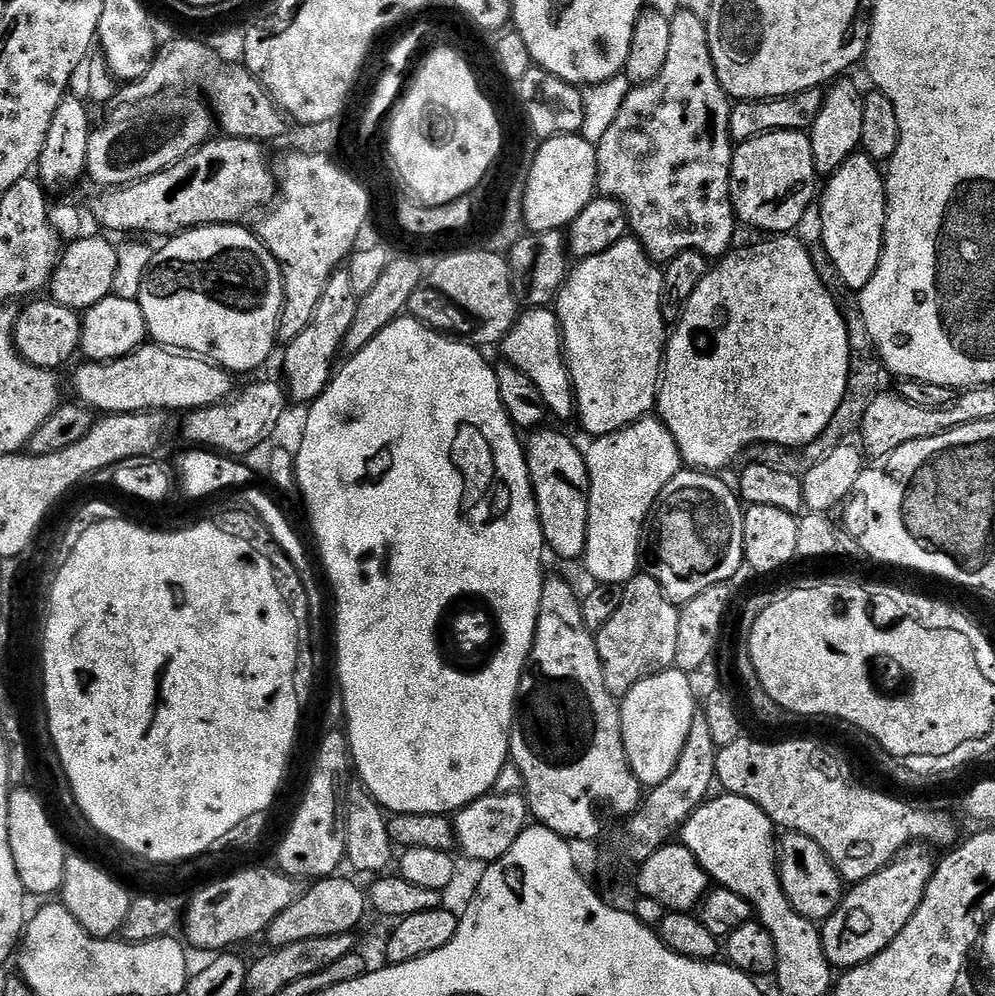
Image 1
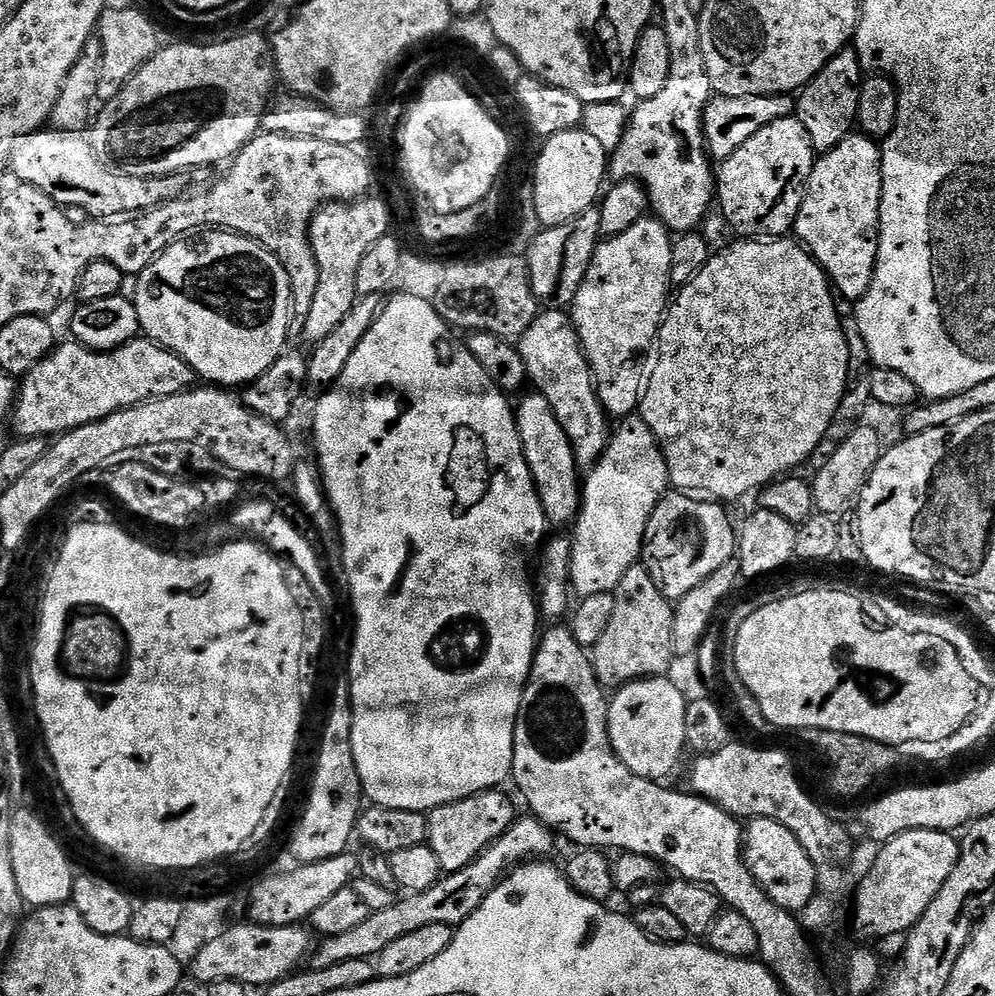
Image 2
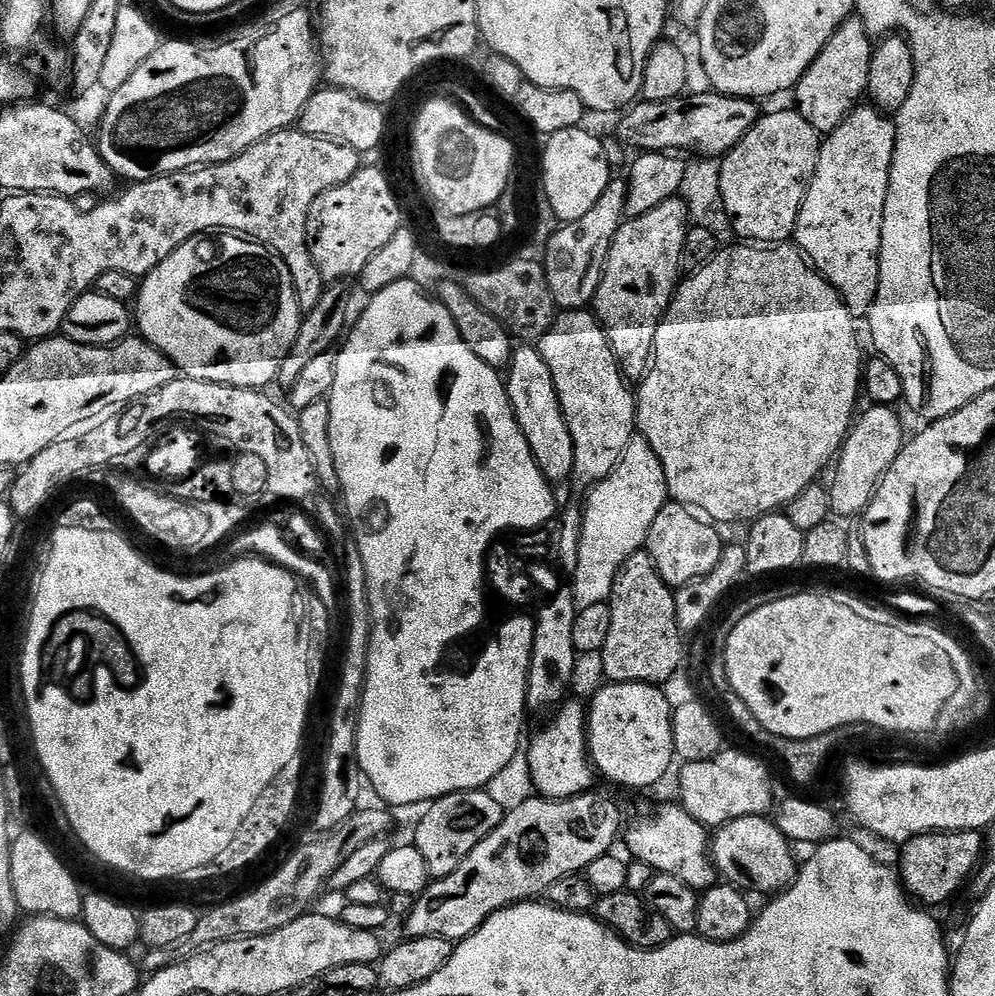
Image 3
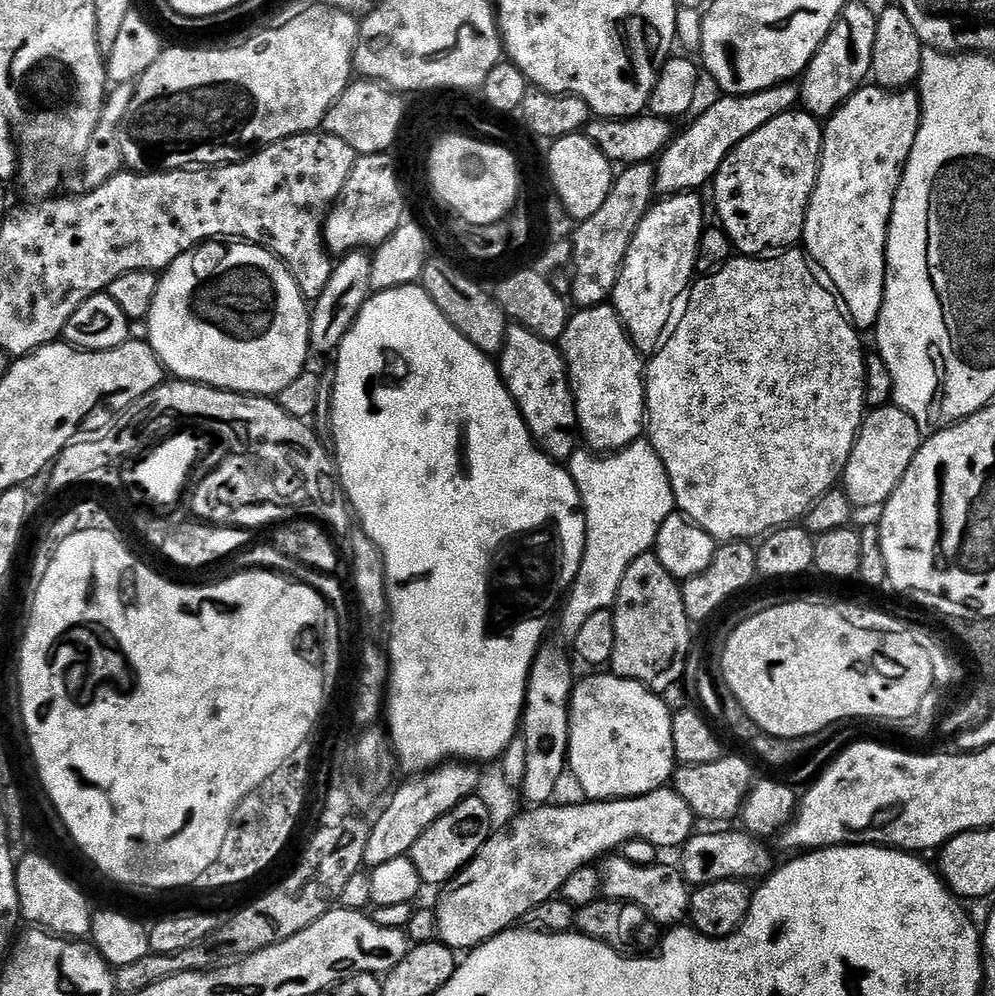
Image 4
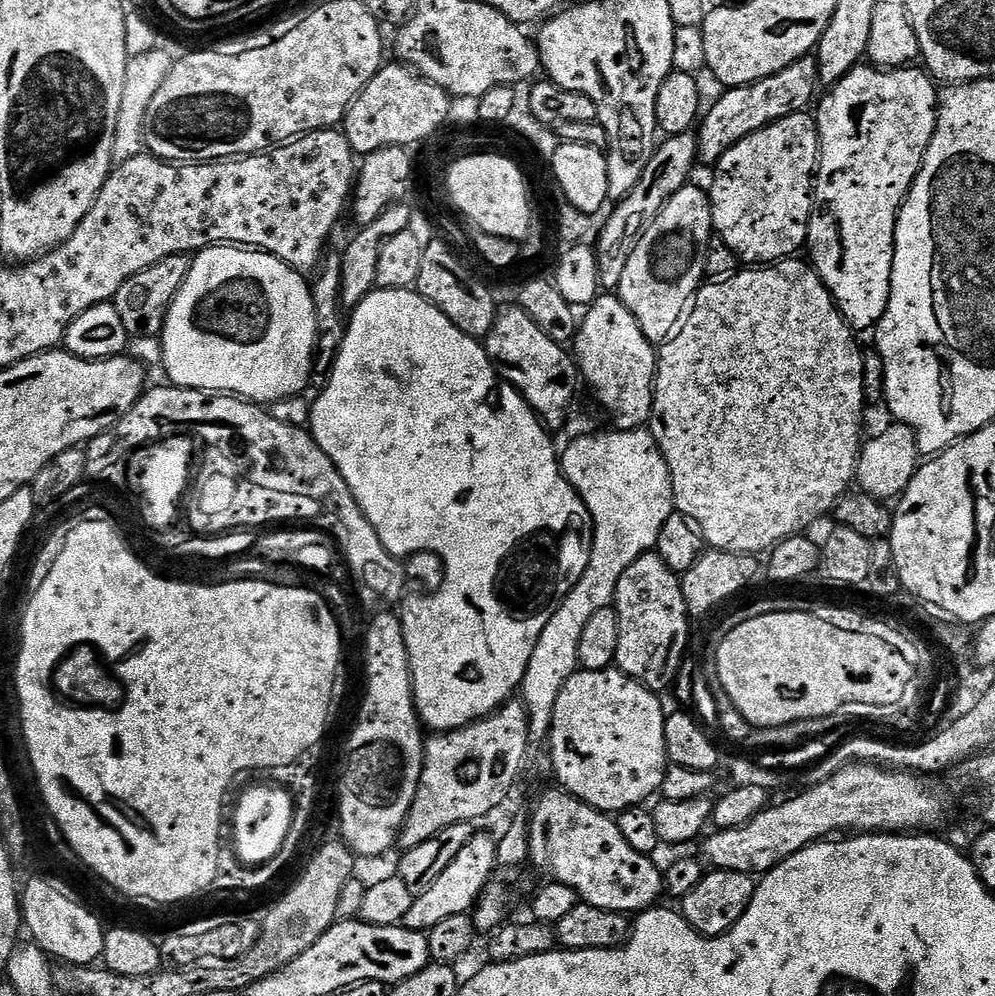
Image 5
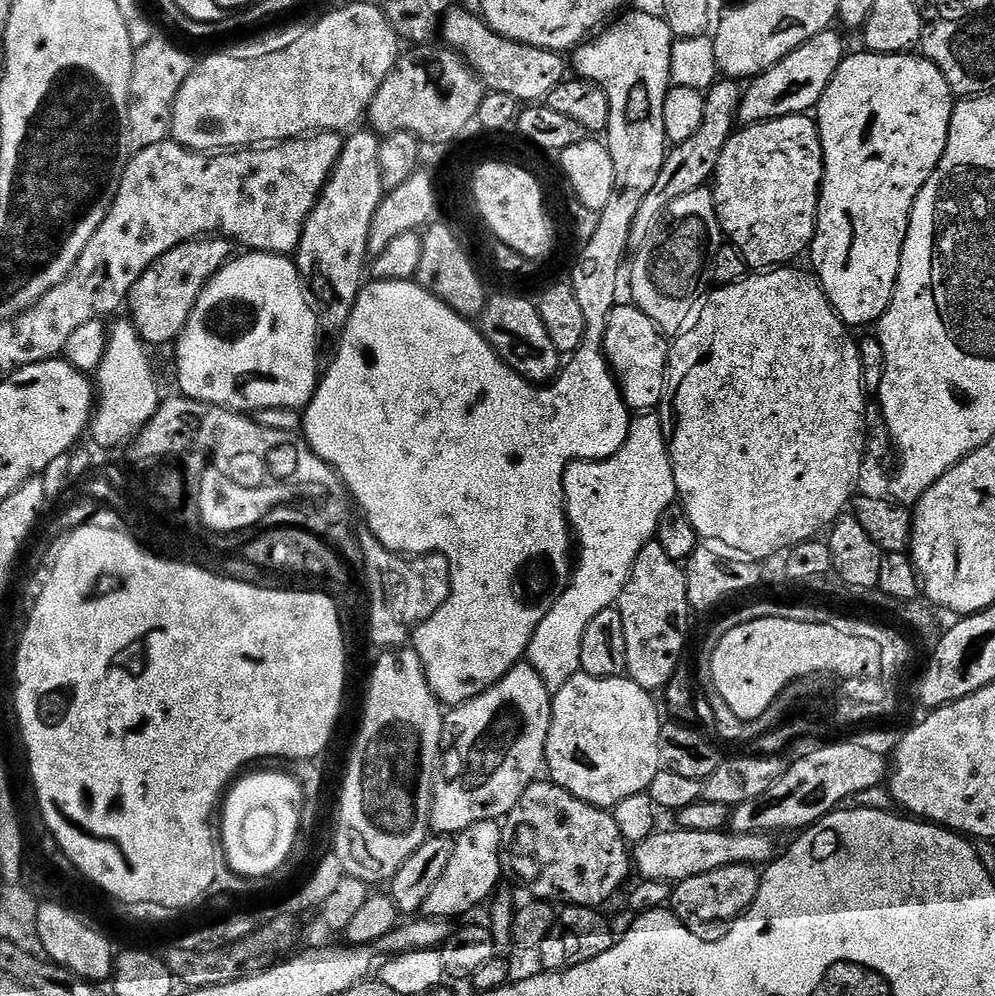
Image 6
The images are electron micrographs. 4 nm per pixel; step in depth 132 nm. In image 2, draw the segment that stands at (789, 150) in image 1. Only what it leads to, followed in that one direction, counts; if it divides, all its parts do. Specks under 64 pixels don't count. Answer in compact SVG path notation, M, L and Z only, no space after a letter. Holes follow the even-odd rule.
M787 116L778 122L770 122L770 126L762 126L754 138L742 142L730 158L726 158L715 173L716 196L718 208L724 211L728 224L740 238L784 238L795 229L798 210L802 206L804 188L812 173L814 153L810 134L806 134L806 126L795 116Z

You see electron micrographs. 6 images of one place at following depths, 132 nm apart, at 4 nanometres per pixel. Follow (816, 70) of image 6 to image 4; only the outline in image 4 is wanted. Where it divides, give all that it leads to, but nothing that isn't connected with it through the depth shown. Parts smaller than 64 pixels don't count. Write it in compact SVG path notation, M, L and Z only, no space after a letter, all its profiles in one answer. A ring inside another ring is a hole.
M789 82L749 96L724 94L719 98L721 100L714 101L681 136L679 133L660 153L655 165L657 193L670 197L700 190L696 188L702 187L703 184L711 185L716 179L716 171L733 148L750 138L750 134L762 130L766 122L778 118L778 114L786 114L797 107L800 89L795 83Z

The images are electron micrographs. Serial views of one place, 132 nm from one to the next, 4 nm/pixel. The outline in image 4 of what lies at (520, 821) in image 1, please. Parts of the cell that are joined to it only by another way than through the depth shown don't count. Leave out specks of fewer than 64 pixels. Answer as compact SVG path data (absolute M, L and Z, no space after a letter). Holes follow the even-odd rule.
M478 795L467 796L454 810L442 814L436 822L414 842L410 853L410 859L414 862L414 870L418 870L418 878L421 885L436 884L443 886L453 880L456 875L470 863L482 850L482 846L492 835L494 829L490 820L490 813L486 804Z

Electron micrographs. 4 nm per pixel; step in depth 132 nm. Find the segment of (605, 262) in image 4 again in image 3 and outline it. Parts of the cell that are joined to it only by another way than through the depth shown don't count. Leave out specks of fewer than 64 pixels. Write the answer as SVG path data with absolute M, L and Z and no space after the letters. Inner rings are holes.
M613 178L606 190L602 190L602 198L598 198L590 214L569 224L561 223L550 238L542 263L557 309L584 310L595 301L610 246L626 219L624 207L627 197L627 183L623 179Z

